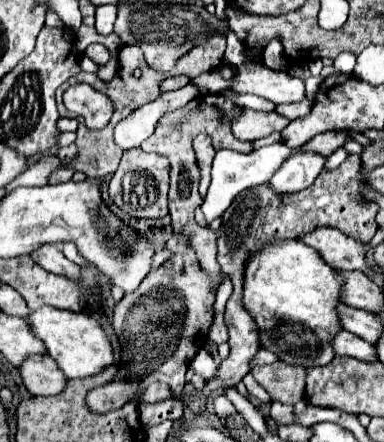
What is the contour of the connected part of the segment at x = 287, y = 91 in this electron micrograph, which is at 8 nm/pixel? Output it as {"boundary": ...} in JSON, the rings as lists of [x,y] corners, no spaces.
{"boundary":[[[233,33],[227,35],[225,61],[235,63],[237,67],[231,85],[231,89],[237,93],[253,93],[277,105],[305,99],[303,79],[293,77],[289,71],[273,71],[263,63],[251,63],[243,53],[243,45]]]}

